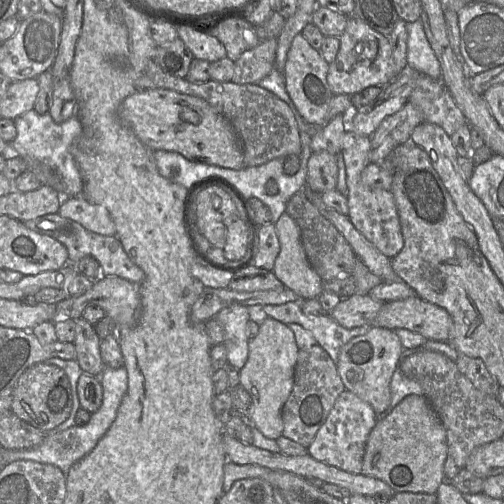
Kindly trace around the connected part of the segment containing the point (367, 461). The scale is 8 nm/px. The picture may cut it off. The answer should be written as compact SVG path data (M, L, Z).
M408 395L384 419L377 420L372 429L363 458L362 474L375 477L388 484L394 492L436 494L439 485L445 481L444 465L447 458L446 430L423 395Z

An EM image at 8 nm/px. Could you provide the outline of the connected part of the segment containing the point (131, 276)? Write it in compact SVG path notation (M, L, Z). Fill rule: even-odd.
M58 213L27 220L24 225L37 233L48 235L62 243L69 256L69 263L76 264L85 256L94 257L100 264L101 276L117 276L135 284L140 284L145 277L143 270L137 266L126 254L119 239L114 236L104 236L87 230L78 222L64 218Z

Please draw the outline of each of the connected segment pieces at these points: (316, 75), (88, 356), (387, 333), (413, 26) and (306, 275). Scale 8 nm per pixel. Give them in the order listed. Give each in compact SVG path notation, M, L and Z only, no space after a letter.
M301 33L295 36L284 69L285 87L299 114L312 127L327 123L329 104L334 96L327 82L329 65L320 51L314 49Z
M84 319L75 320L76 361L84 373L98 377L105 369L100 356L100 338L94 330L94 325Z
M370 327L360 336L341 347L336 363L337 371L346 390L369 403L376 415L382 414L391 403L390 381L404 350L392 329Z
M421 19L406 22L407 66L433 79L441 79L441 65L432 50Z
M284 212L274 225L280 243L280 251L275 260L272 272L286 288L294 291L300 300L318 298L323 291L324 282L307 259L297 223Z

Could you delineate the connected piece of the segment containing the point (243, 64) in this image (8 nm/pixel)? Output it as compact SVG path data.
M262 40L253 49L245 51L237 61L232 81L236 84L257 84L275 68L278 41Z

